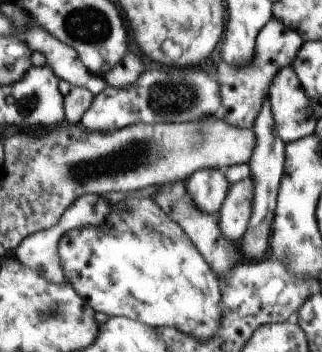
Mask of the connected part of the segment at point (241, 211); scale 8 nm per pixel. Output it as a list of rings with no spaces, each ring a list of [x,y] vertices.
[[[250,177],[232,184],[228,187],[228,192],[226,192],[226,196],[216,212],[220,234],[228,242],[239,241],[246,230],[246,226],[248,226],[252,188],[254,188],[254,182],[250,180]]]

